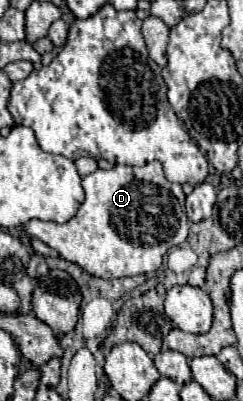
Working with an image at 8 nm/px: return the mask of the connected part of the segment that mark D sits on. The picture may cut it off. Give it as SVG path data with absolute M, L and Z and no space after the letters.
M153 160L141 168L137 166L113 166L111 170L97 170L81 180L85 190L85 200L81 202L77 214L65 222L41 222L29 220L23 230L27 238L37 238L45 242L49 248L57 250L61 258L79 264L83 270L97 278L125 278L125 276L139 276L151 274L159 270L163 256L169 248L183 244L189 232L189 218L185 214L185 194L181 184L173 184L165 178L163 166Z

